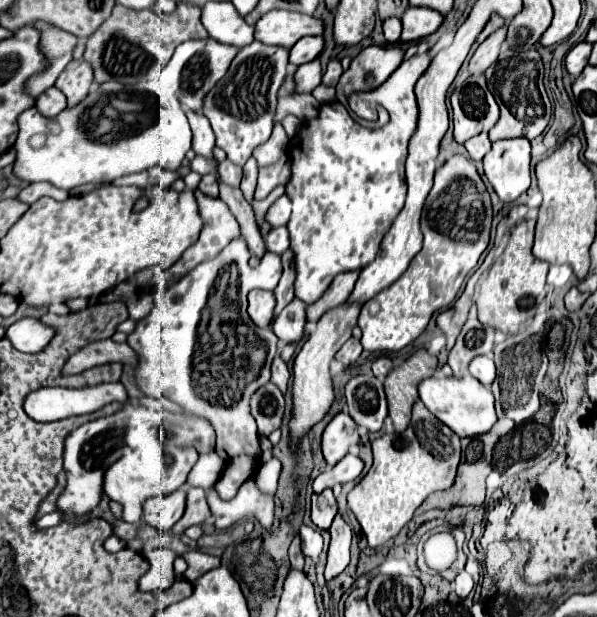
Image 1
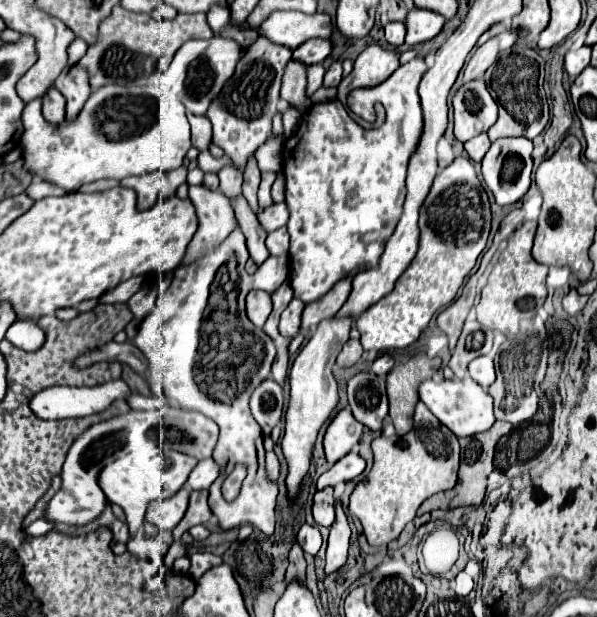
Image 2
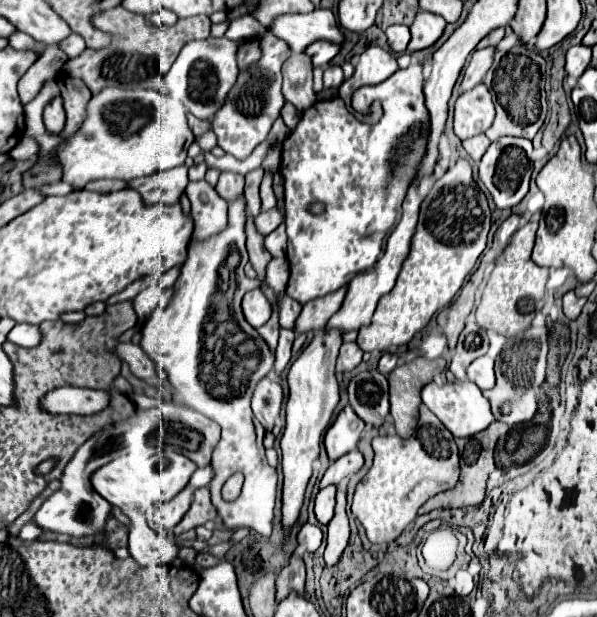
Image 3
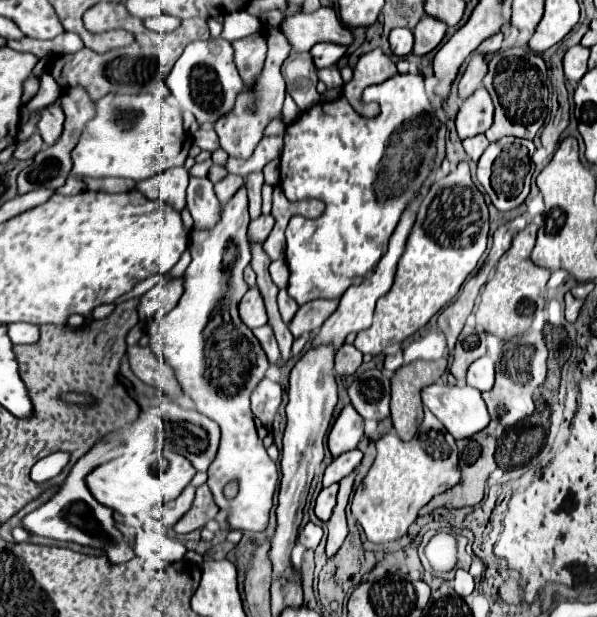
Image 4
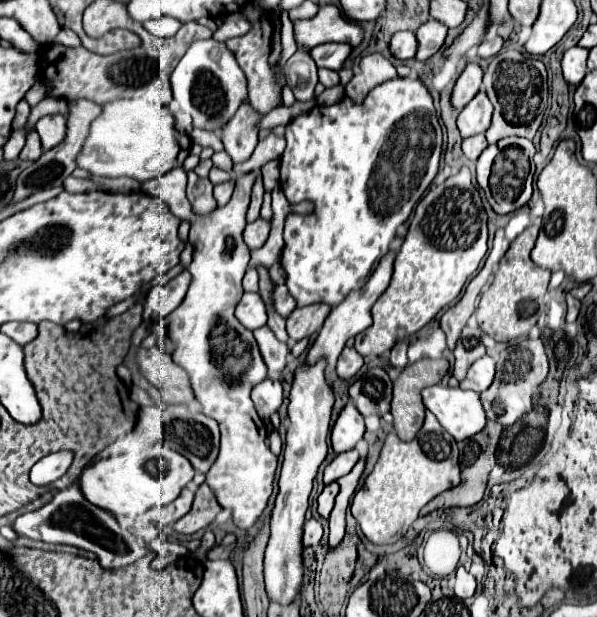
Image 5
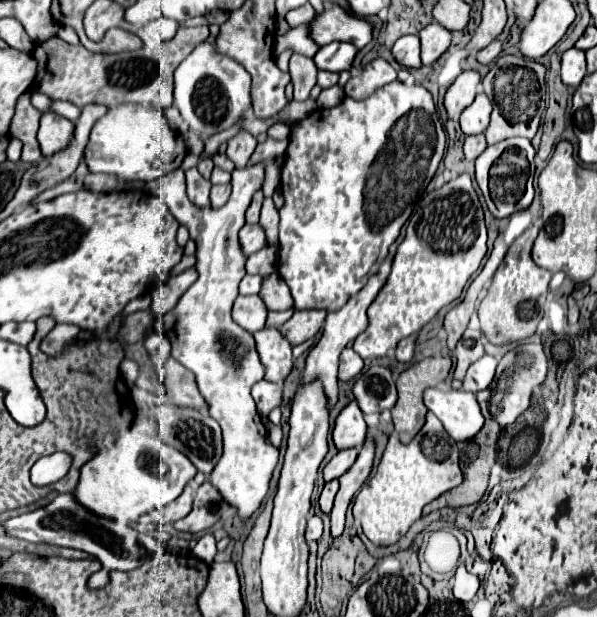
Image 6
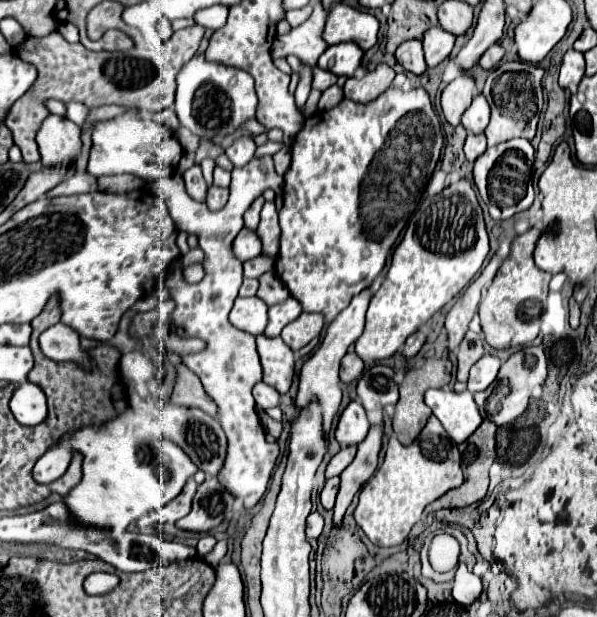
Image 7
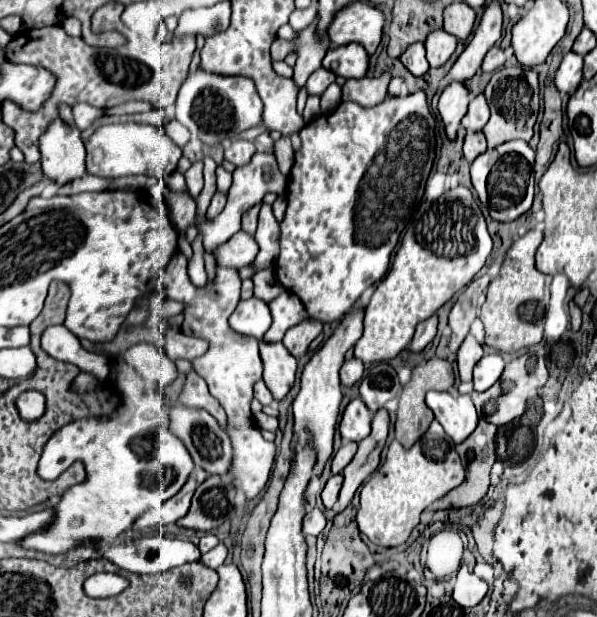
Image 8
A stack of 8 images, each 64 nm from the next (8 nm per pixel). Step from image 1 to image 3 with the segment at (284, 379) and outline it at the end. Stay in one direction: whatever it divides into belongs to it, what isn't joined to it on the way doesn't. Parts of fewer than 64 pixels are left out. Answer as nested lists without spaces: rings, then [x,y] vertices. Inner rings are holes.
[[[280,328],[280,340],[278,340],[278,348],[276,348],[276,362],[274,368],[278,374],[282,374],[282,370],[286,368],[288,360],[290,360],[290,350],[292,350],[292,342],[294,342],[294,332]]]

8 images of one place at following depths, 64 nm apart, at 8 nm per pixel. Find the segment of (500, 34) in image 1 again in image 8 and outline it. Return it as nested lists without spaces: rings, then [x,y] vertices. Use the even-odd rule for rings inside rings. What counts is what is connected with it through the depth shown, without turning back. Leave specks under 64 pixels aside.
[[[458,82],[450,84],[442,92],[440,102],[438,102],[438,112],[444,122],[444,132],[446,132],[448,140],[456,140],[456,130],[460,126],[460,120],[466,114],[468,102],[470,102],[470,96],[468,96],[468,90],[464,84],[458,84]]]

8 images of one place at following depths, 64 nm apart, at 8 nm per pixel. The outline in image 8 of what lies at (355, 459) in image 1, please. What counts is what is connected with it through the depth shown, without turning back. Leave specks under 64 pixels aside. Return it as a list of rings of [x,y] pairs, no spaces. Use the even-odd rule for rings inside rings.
[[[344,442],[342,444],[342,448],[334,454],[334,458],[332,458],[332,474],[338,474],[338,472],[342,472],[346,466],[348,466],[348,462],[354,458],[354,454],[356,454],[356,448],[358,448],[358,444],[356,442]]]

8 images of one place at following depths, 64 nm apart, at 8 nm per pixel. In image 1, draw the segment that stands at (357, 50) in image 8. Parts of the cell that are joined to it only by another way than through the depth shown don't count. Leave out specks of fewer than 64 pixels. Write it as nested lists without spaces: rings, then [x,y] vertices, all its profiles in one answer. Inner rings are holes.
[[[304,36],[302,40],[298,40],[292,46],[290,62],[300,66],[300,64],[306,64],[308,60],[320,58],[322,52],[324,52],[324,38],[322,36]]]

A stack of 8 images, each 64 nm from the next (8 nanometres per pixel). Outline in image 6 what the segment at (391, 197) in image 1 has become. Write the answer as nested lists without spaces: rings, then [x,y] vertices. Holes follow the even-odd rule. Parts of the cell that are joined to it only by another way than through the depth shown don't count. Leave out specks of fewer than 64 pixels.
[[[392,82],[384,88],[380,88],[378,92],[374,92],[370,98],[366,100],[352,100],[352,98],[344,98],[338,106],[334,108],[326,108],[326,110],[314,110],[312,114],[308,114],[304,120],[300,120],[292,132],[290,132],[290,144],[286,150],[286,162],[282,166],[282,196],[284,196],[284,206],[280,208],[280,254],[278,254],[278,274],[282,276],[282,280],[288,284],[292,298],[294,298],[294,306],[298,310],[326,310],[326,312],[336,312],[340,310],[346,300],[356,294],[370,278],[378,272],[380,264],[384,262],[388,248],[392,246],[392,242],[398,238],[400,228],[404,226],[404,222],[410,218],[420,194],[424,192],[426,184],[432,180],[442,156],[444,156],[446,144],[444,144],[444,126],[440,122],[440,116],[436,114],[436,106],[432,102],[432,96],[426,88],[414,84],[414,86],[406,86],[402,82]]]

